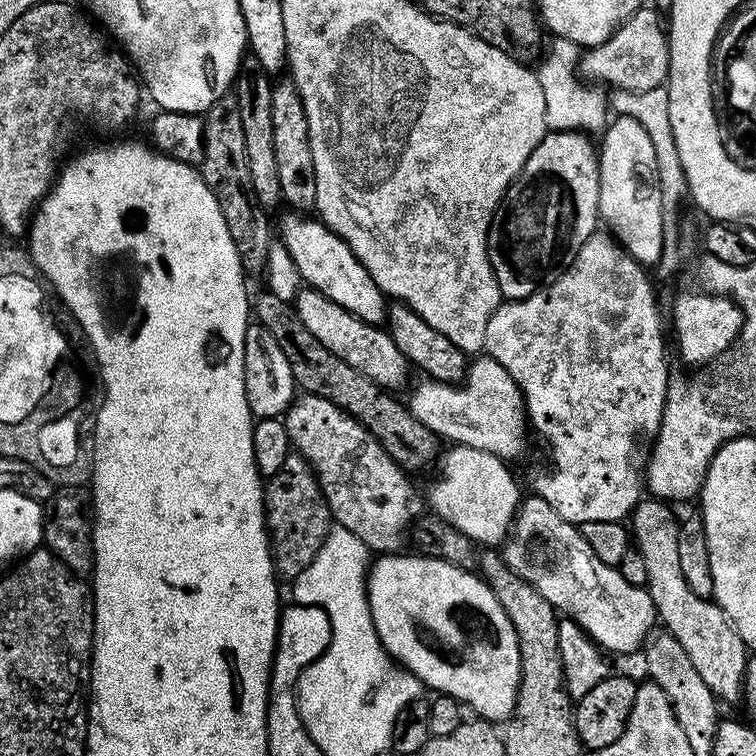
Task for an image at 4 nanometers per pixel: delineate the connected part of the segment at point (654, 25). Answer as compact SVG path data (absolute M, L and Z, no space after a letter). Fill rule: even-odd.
M641 6L609 40L602 42L597 48L587 49L583 53L581 70L592 80L600 79L608 84L621 84L619 87L624 90L651 92L653 88L661 87L668 78L668 34L665 17L660 17L661 13L653 8Z

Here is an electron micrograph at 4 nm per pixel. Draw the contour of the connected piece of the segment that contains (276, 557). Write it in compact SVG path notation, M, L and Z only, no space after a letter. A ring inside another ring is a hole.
M285 470L264 484L264 526L268 529L272 565L276 567L281 581L296 581L298 574L314 562L328 529L334 523L328 505L318 495L315 479L307 471L304 472Z

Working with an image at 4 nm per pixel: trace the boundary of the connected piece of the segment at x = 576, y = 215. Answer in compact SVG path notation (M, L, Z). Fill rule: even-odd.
M549 131L542 138L542 142L538 142L538 146L534 146L530 158L526 158L526 166L522 166L522 170L516 175L516 181L509 186L508 193L497 206L492 225L488 231L488 257L490 258L490 266L494 270L494 278L498 282L498 290L505 301L525 300L545 282L551 281L553 277L563 272L575 260L578 250L582 250L582 246L597 231L596 224L598 225L600 220L600 173L596 165L598 152L594 144L588 140L591 139L587 135L578 132Z

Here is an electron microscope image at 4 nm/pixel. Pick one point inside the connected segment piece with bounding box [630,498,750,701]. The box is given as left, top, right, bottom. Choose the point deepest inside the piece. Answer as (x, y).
(715, 649)

